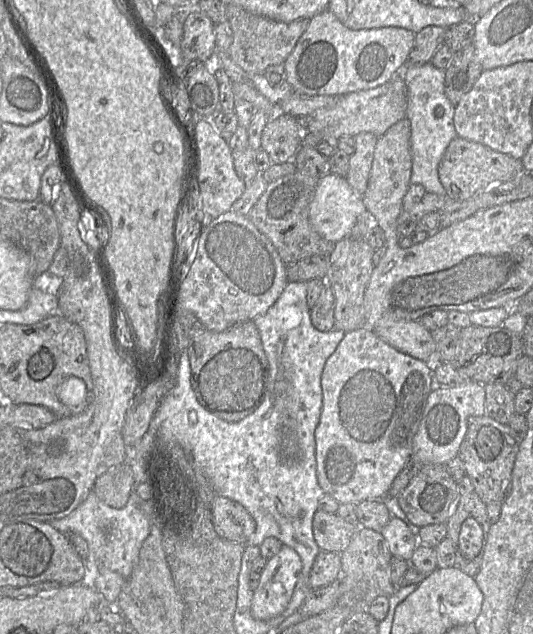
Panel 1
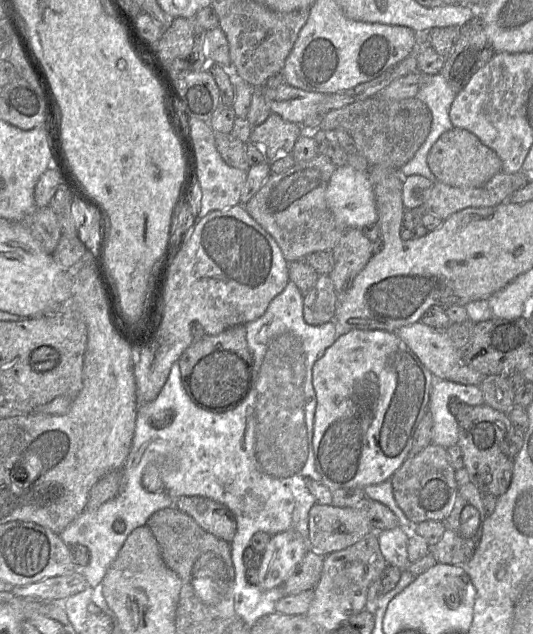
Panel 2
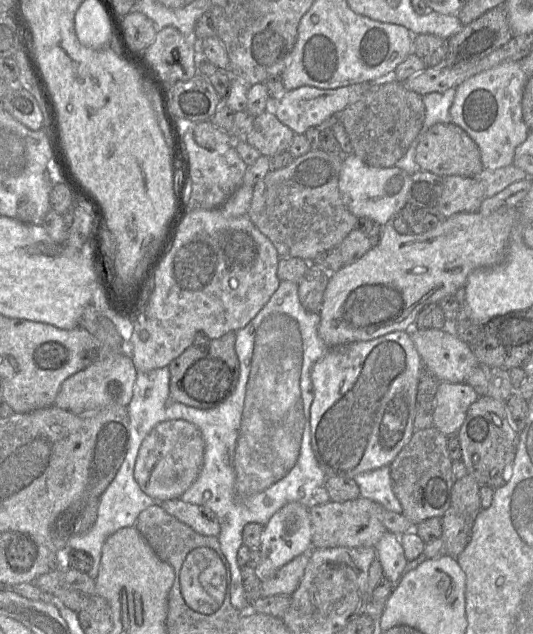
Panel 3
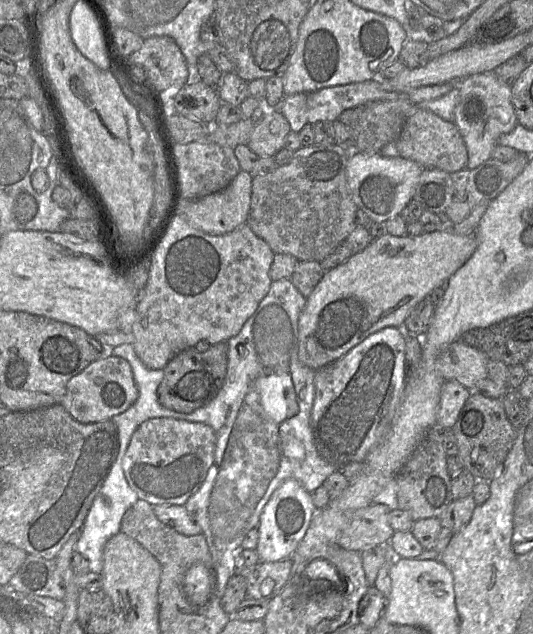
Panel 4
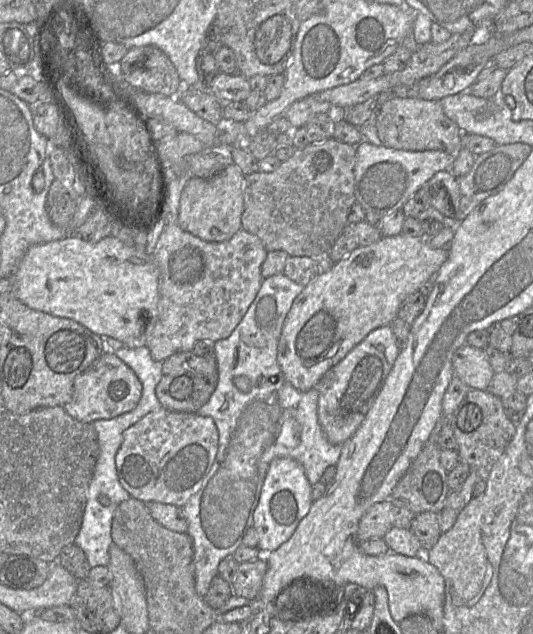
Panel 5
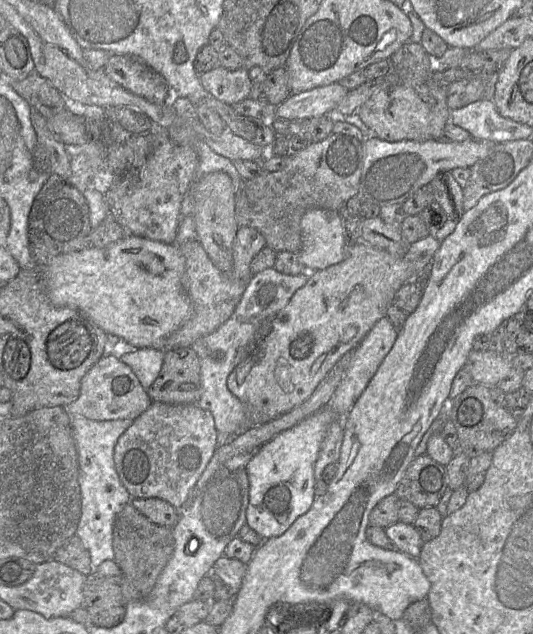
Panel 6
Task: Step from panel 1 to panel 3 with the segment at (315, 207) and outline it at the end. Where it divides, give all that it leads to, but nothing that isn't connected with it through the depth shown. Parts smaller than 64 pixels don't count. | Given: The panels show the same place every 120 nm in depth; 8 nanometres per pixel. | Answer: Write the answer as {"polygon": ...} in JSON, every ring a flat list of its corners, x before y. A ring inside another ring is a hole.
{"polygon":[[354,153,345,155,339,178,339,189,345,204,357,217,367,217,383,226,407,204,407,197,412,184,412,175,393,166,389,168,372,167,365,164]]}

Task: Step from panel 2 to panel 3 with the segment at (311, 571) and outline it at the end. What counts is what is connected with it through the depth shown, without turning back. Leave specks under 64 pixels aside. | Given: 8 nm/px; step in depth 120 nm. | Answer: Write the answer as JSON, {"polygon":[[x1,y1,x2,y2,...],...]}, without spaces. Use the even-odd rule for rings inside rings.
{"polygon":[[309,553,301,554,279,568,271,577,261,582,261,597,291,596,298,588,309,562]]}

